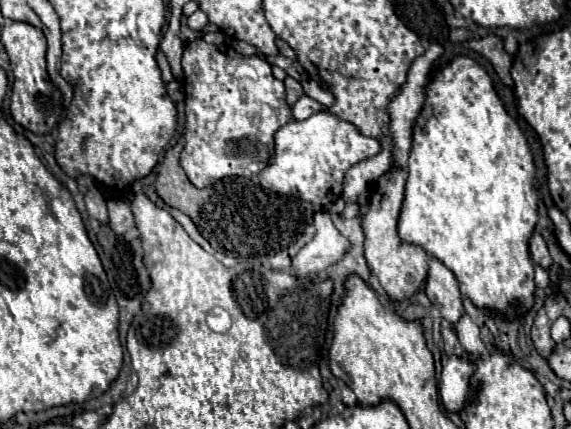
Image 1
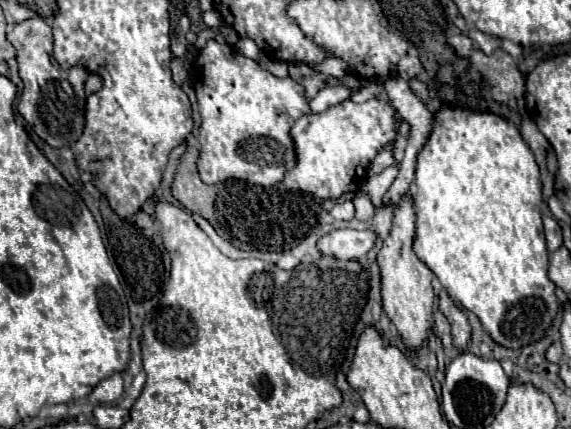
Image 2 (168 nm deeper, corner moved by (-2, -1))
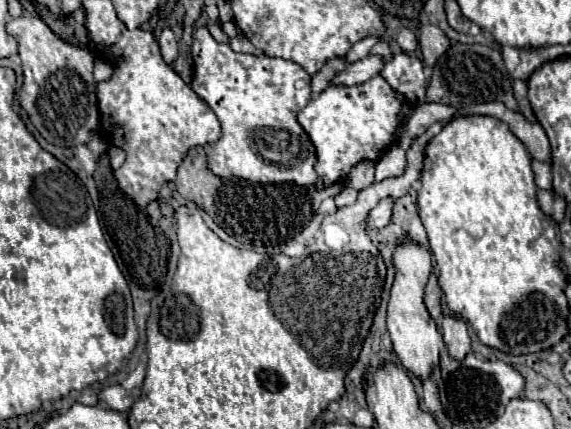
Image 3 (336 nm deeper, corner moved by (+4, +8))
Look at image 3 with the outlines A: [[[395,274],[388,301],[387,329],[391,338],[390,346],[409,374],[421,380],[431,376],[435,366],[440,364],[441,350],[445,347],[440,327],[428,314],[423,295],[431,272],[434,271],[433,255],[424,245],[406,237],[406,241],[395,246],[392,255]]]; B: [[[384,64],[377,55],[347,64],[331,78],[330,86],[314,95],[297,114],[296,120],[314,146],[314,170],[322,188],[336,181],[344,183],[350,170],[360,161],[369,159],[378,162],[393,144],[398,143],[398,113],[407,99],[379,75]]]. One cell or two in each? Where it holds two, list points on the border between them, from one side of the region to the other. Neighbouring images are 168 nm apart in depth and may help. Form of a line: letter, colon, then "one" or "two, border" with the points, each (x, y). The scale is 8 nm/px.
A: one
B: two, border (378, 74), (351, 86), (331, 84)

